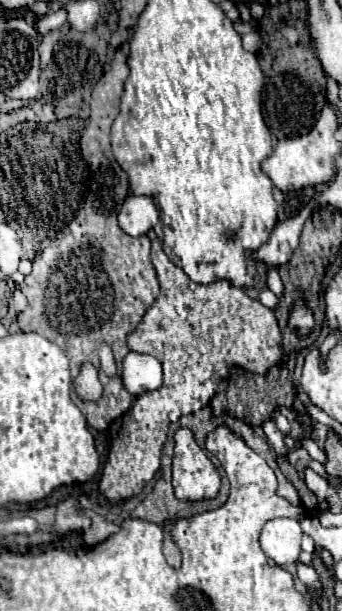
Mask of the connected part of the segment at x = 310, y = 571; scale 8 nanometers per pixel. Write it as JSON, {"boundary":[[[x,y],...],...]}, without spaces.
{"boundary":[[[298,563],[298,579],[300,579],[304,585],[308,585],[308,587],[314,587],[314,589],[318,591],[318,595],[320,595],[320,589],[322,589],[322,585],[320,585],[320,581],[318,581],[318,575],[316,575],[314,567],[308,567],[308,565],[302,565],[302,563]]]}

